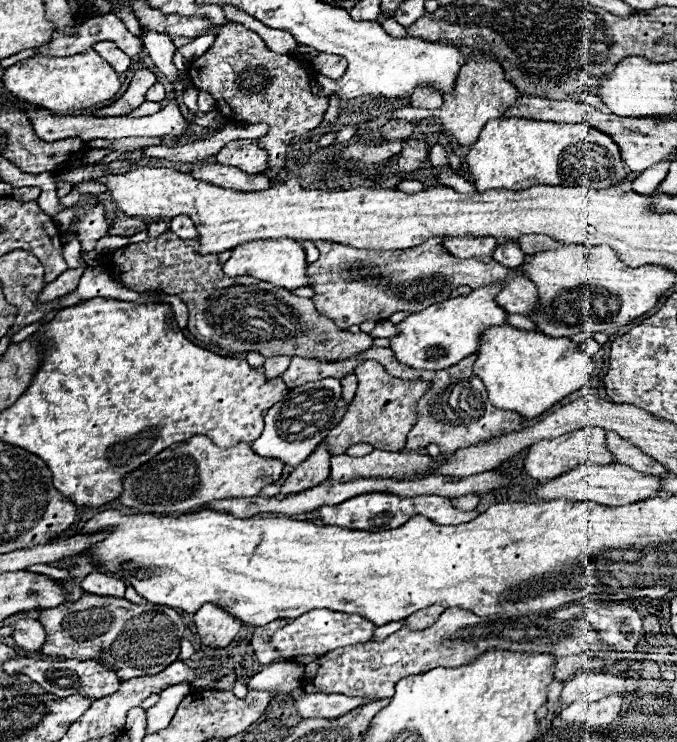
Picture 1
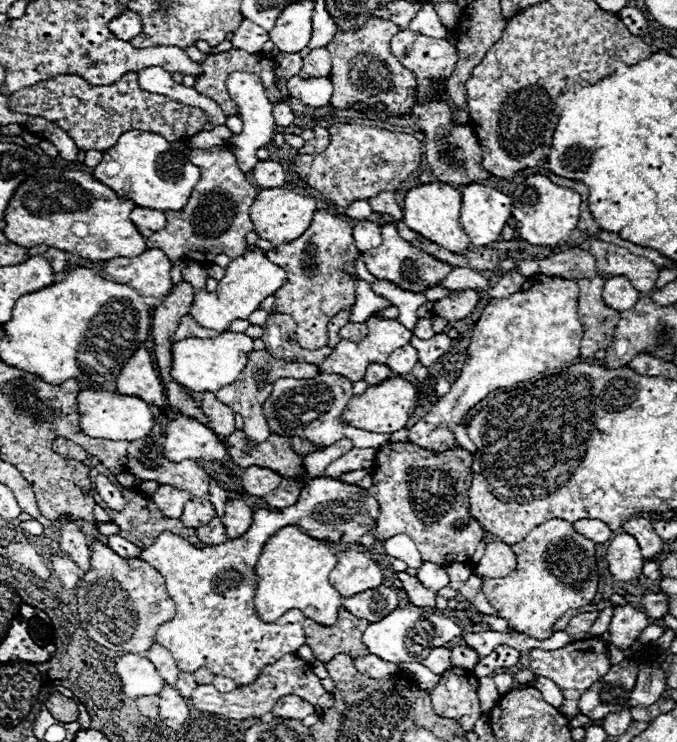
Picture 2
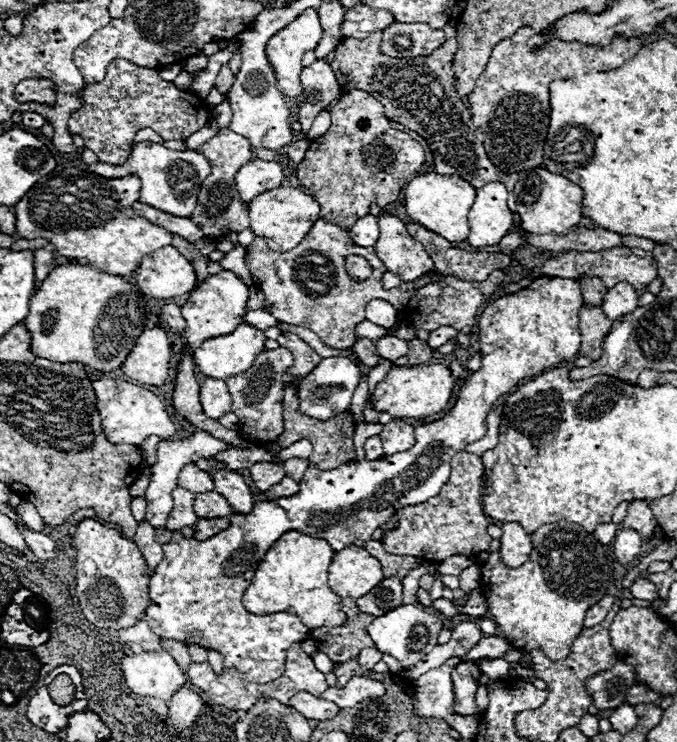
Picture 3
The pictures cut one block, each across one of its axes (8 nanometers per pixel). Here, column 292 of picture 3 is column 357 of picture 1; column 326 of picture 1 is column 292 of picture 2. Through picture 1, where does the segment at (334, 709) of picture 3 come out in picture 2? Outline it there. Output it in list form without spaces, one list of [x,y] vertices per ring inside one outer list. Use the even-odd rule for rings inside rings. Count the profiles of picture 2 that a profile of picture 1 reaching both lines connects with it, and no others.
[[[292,694],[292,696],[280,698],[280,700],[276,702],[276,706],[272,708],[272,714],[274,714],[274,716],[284,716],[284,718],[298,718],[298,720],[302,720],[302,718],[306,718],[306,716],[310,716],[310,714],[316,714],[316,708],[314,708],[310,702],[302,700],[300,696]]]

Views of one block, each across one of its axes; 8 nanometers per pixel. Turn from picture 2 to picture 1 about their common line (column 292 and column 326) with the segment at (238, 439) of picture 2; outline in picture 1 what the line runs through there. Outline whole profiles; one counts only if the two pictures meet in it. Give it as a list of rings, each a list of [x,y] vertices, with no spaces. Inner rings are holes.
[[[320,444],[306,462],[294,468],[294,472],[282,484],[280,492],[284,496],[292,496],[292,494],[298,494],[298,492],[304,492],[308,488],[322,484],[322,480],[326,480],[328,476],[330,476],[330,454],[326,446]]]

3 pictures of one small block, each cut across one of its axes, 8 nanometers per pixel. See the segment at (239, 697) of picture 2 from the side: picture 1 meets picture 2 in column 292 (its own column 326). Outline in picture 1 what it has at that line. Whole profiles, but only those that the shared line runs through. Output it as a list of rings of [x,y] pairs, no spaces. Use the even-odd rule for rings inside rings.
[[[446,608],[442,616],[426,630],[410,630],[402,628],[388,636],[384,642],[366,642],[366,644],[356,644],[356,646],[346,646],[346,648],[336,648],[334,652],[328,652],[326,656],[320,656],[318,660],[306,664],[306,672],[302,676],[304,690],[314,694],[314,692],[324,692],[324,694],[346,694],[346,696],[372,696],[372,698],[392,698],[394,696],[394,686],[398,680],[406,676],[416,676],[416,674],[426,674],[432,668],[444,666],[444,668],[458,668],[474,658],[482,656],[484,652],[498,648],[506,652],[540,652],[540,654],[554,654],[554,656],[570,656],[570,654],[580,654],[580,652],[606,652],[606,644],[602,644],[596,638],[596,632],[590,628],[586,620],[554,620],[548,616],[522,616],[522,618],[508,618],[508,620],[490,620],[476,616],[468,610],[460,608]]]

